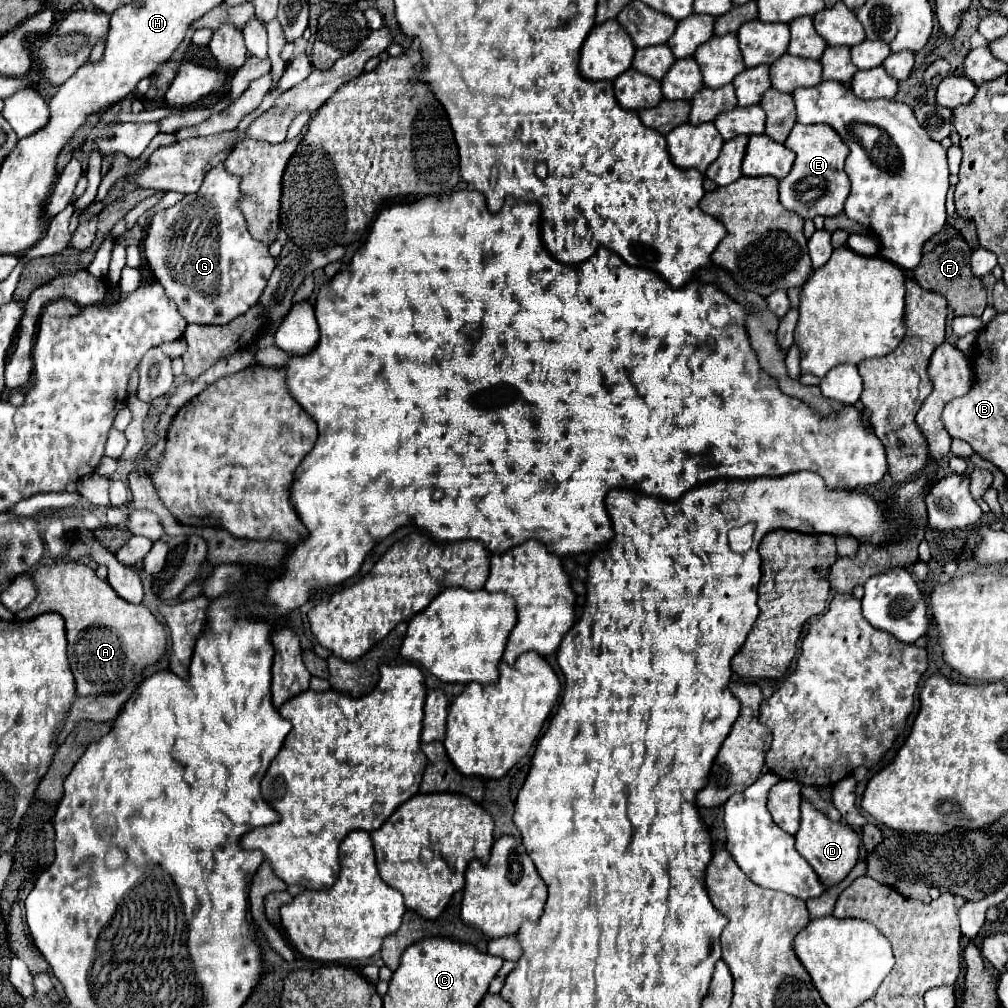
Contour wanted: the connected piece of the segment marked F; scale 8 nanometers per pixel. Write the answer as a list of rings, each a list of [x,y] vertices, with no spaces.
[[[946,241],[940,243],[932,253],[924,255],[920,265],[914,269],[914,279],[920,287],[928,291],[936,291],[946,297],[948,305],[952,307],[954,315],[972,315],[980,317],[986,309],[986,289],[982,287],[980,279],[976,279],[970,271],[970,247],[966,241]]]

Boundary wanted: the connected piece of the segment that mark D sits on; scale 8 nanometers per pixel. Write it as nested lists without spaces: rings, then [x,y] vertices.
[[[802,797],[800,811],[802,811],[800,829],[794,835],[796,849],[814,867],[814,871],[818,873],[822,883],[832,887],[832,885],[840,883],[850,873],[850,869],[856,865],[858,853],[860,853],[860,835],[850,825],[834,823],[832,819],[828,819],[828,815],[822,813],[820,809],[816,809],[812,805],[812,801],[808,801],[806,797]]]

